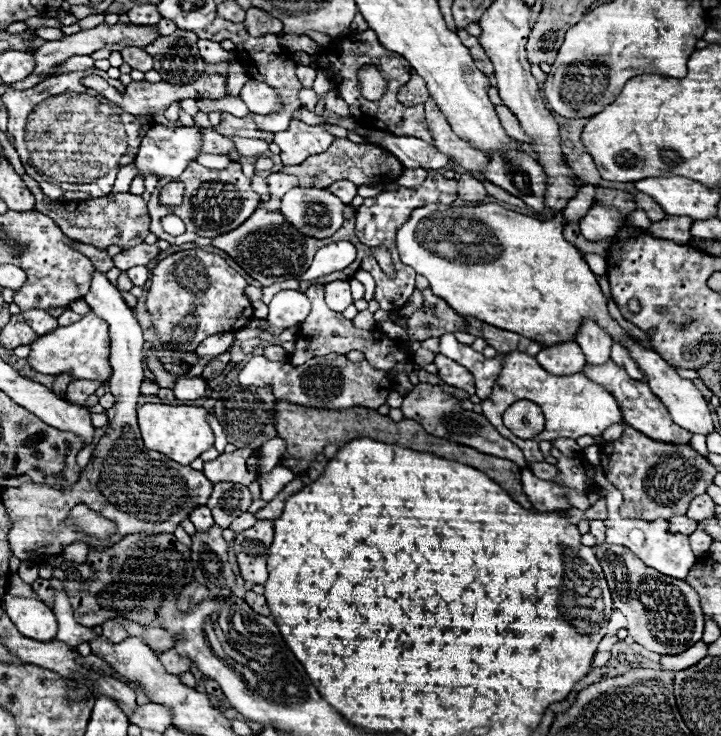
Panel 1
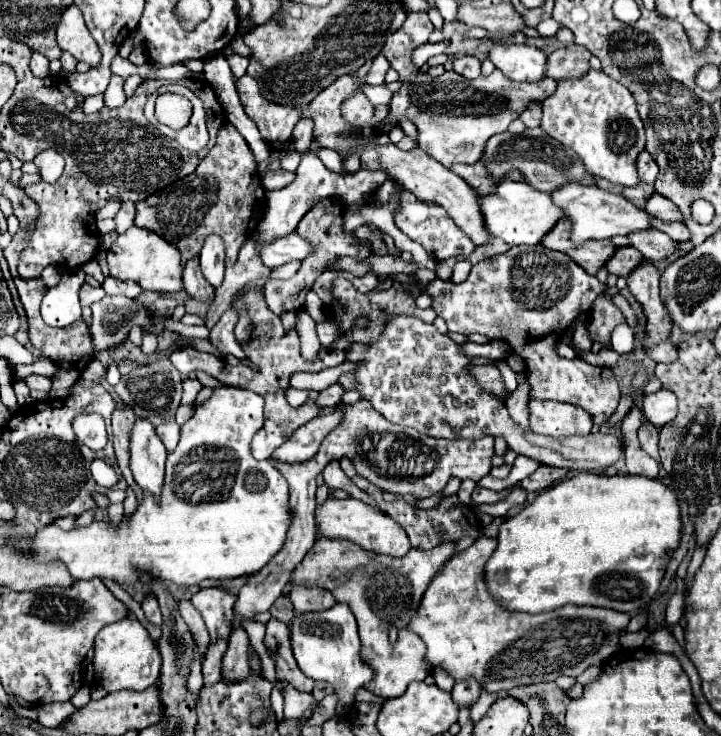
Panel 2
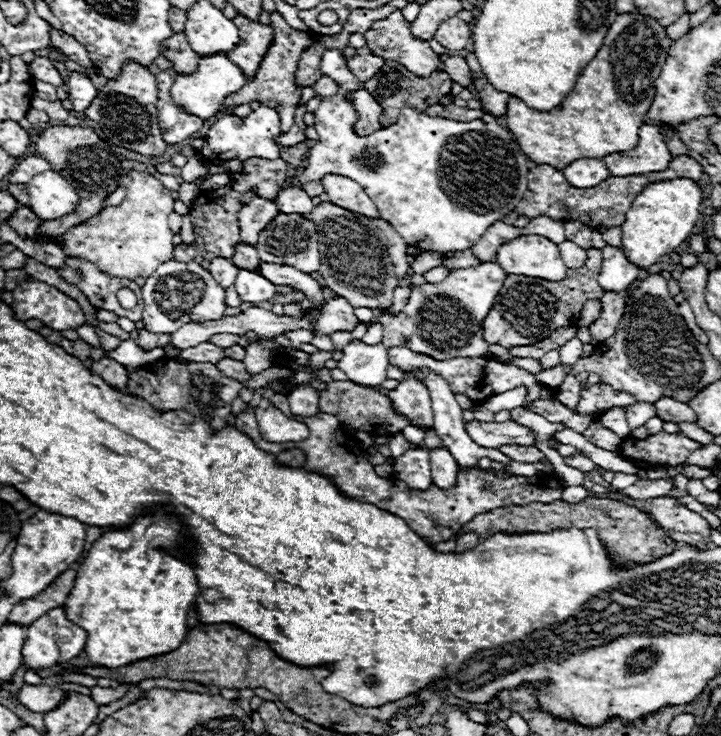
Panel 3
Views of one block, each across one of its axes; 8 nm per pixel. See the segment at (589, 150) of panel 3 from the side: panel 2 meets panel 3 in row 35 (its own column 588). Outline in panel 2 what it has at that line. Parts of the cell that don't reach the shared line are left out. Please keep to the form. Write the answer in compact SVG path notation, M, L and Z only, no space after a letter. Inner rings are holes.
M480 536L470 548L448 558L428 584L422 602L408 624L408 630L416 632L424 640L426 644L424 660L432 668L448 672L456 682L474 678L482 690L504 694L516 686L554 682L558 676L580 676L588 666L600 666L618 652L620 648L618 632L628 626L630 614L612 612L608 608L568 606L558 608L556 612L528 616L496 608L496 604L492 604L492 598L488 596L488 590L484 588L484 574L482 574L484 560L488 560L490 552L494 550L496 550L496 538Z

